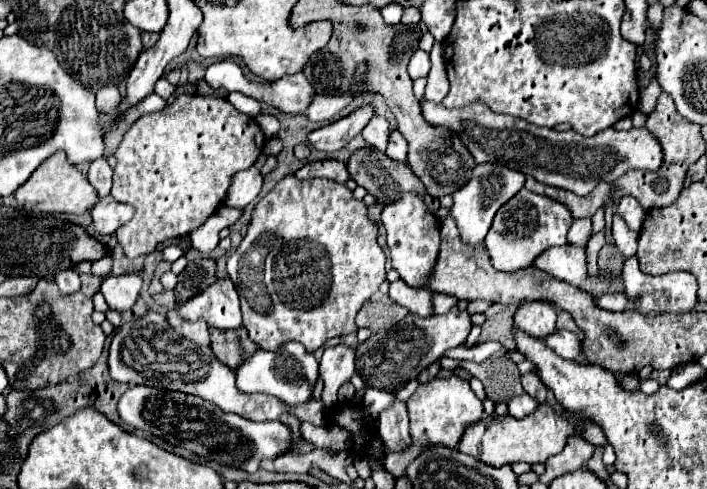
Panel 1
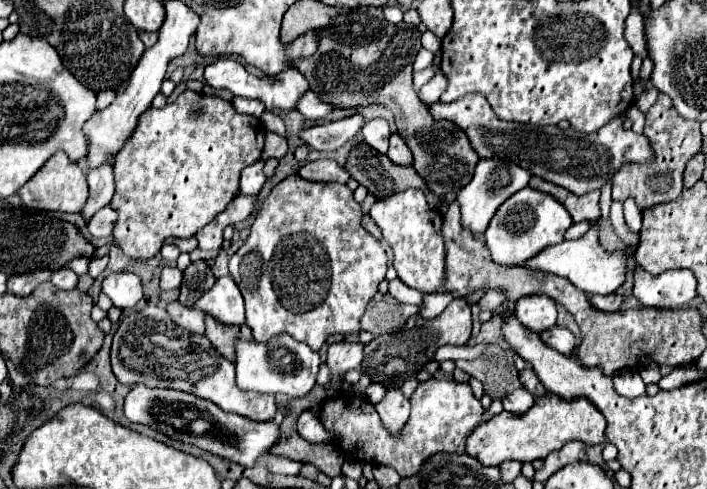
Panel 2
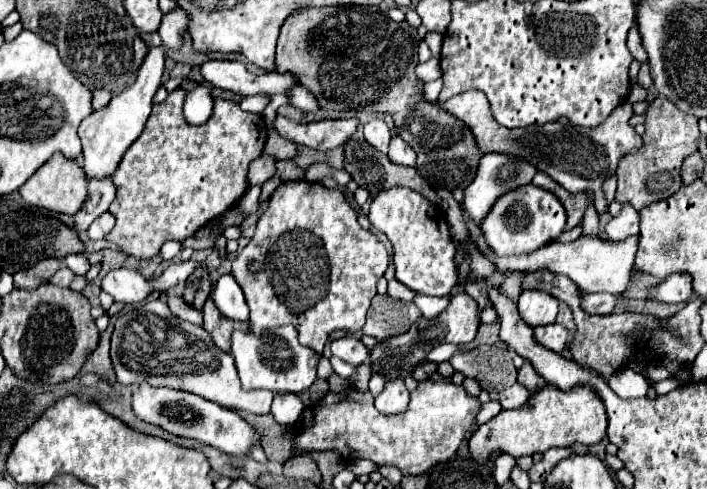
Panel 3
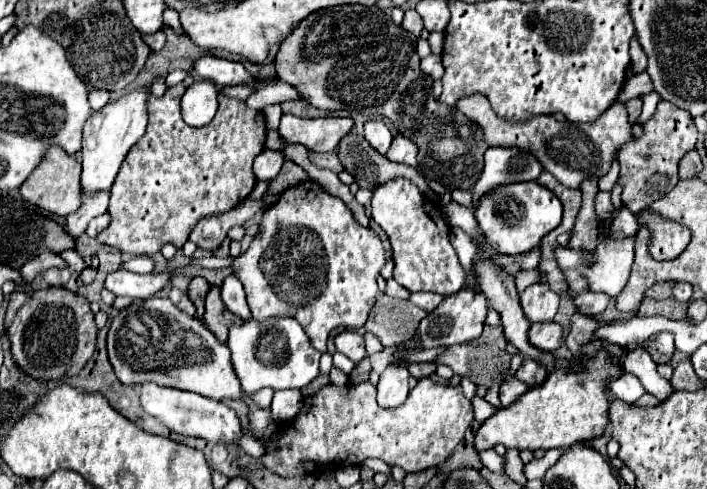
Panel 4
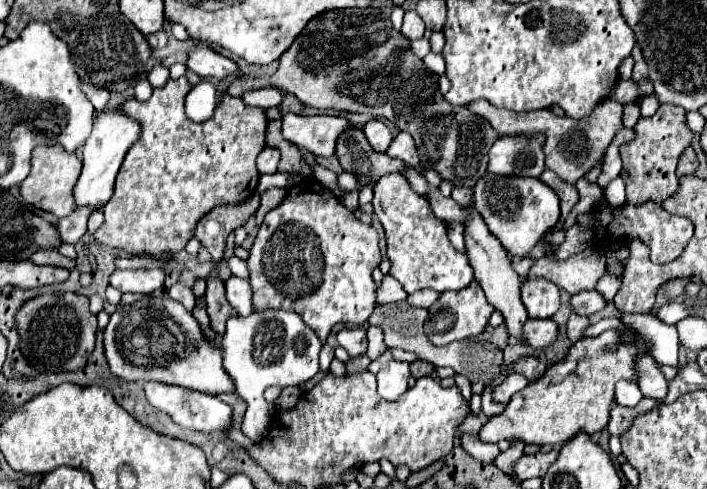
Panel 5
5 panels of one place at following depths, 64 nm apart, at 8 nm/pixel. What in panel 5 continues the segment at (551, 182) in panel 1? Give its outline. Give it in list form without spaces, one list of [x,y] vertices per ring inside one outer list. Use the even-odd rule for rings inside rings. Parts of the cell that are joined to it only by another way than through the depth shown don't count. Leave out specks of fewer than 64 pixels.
[[[474,100],[466,106],[472,114],[482,116],[492,124],[494,132],[498,132],[500,138],[516,134],[516,136],[538,136],[544,134],[544,154],[546,154],[546,168],[554,170],[564,182],[576,184],[586,172],[590,172],[594,166],[604,164],[606,148],[612,144],[614,136],[624,128],[622,124],[622,104],[616,100],[604,100],[586,120],[572,120],[568,116],[558,118],[550,110],[538,110],[538,112],[508,112],[494,108],[486,100]]]

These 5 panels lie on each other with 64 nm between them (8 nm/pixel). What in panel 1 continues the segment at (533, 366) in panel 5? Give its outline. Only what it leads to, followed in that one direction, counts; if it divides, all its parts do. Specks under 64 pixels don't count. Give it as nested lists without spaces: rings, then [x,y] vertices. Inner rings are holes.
[[[528,372],[522,376],[522,386],[526,390],[526,394],[530,394],[536,402],[544,404],[548,398],[548,388],[544,386],[544,382],[540,380],[540,376],[536,372]]]

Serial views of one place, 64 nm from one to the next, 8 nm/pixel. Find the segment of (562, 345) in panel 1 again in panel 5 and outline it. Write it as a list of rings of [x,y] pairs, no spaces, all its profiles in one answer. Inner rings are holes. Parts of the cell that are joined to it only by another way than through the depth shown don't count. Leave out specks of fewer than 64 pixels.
[[[550,318],[546,320],[528,320],[524,326],[524,336],[522,340],[536,348],[536,350],[544,350],[548,346],[552,346],[558,338],[558,324]]]

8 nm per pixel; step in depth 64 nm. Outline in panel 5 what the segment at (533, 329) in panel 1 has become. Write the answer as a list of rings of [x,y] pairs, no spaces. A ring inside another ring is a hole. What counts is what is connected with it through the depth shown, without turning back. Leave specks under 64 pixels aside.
[[[546,278],[530,280],[522,284],[522,302],[530,318],[552,318],[554,312],[560,308],[560,290]]]

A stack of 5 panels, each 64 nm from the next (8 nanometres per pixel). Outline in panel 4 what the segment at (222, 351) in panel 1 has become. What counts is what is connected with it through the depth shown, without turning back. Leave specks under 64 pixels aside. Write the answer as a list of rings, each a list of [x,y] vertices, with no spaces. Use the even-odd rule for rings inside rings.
[[[212,286],[206,296],[206,312],[204,312],[204,326],[220,340],[220,344],[228,342],[228,328],[232,324],[242,324],[242,320],[234,314],[230,314],[222,300],[218,286]]]

